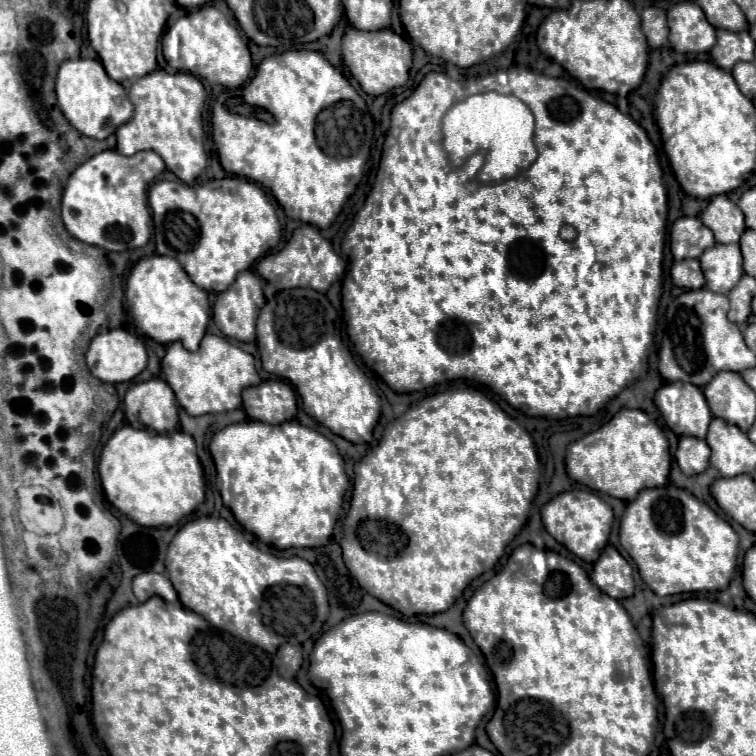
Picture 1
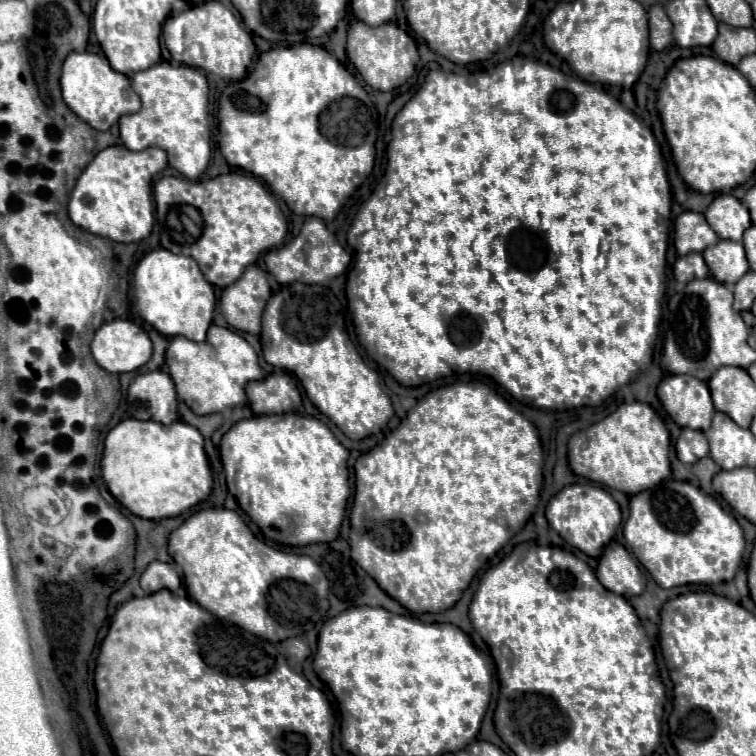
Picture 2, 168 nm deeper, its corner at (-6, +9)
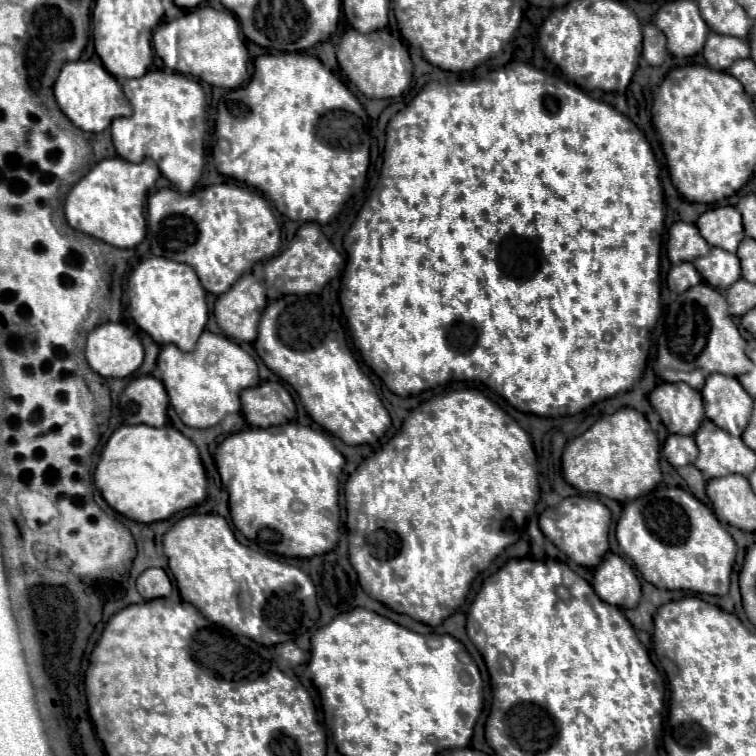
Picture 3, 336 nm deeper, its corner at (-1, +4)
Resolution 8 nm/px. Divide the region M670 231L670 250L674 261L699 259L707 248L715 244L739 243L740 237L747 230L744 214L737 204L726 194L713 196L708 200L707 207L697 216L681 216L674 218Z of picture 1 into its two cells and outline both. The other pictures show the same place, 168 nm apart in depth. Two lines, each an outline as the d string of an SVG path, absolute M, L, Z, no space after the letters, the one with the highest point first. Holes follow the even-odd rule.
M726 194L709 199L699 217L703 224L712 229L716 243L719 244L739 243L747 230L742 210Z
M697 216L674 218L670 231L670 250L674 261L699 259L707 248L716 243L711 228Z

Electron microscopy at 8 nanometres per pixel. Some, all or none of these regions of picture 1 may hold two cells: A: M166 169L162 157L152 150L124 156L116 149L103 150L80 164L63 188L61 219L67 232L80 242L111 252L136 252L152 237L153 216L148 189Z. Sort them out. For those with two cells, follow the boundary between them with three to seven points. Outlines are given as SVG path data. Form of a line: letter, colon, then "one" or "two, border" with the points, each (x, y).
A: one

